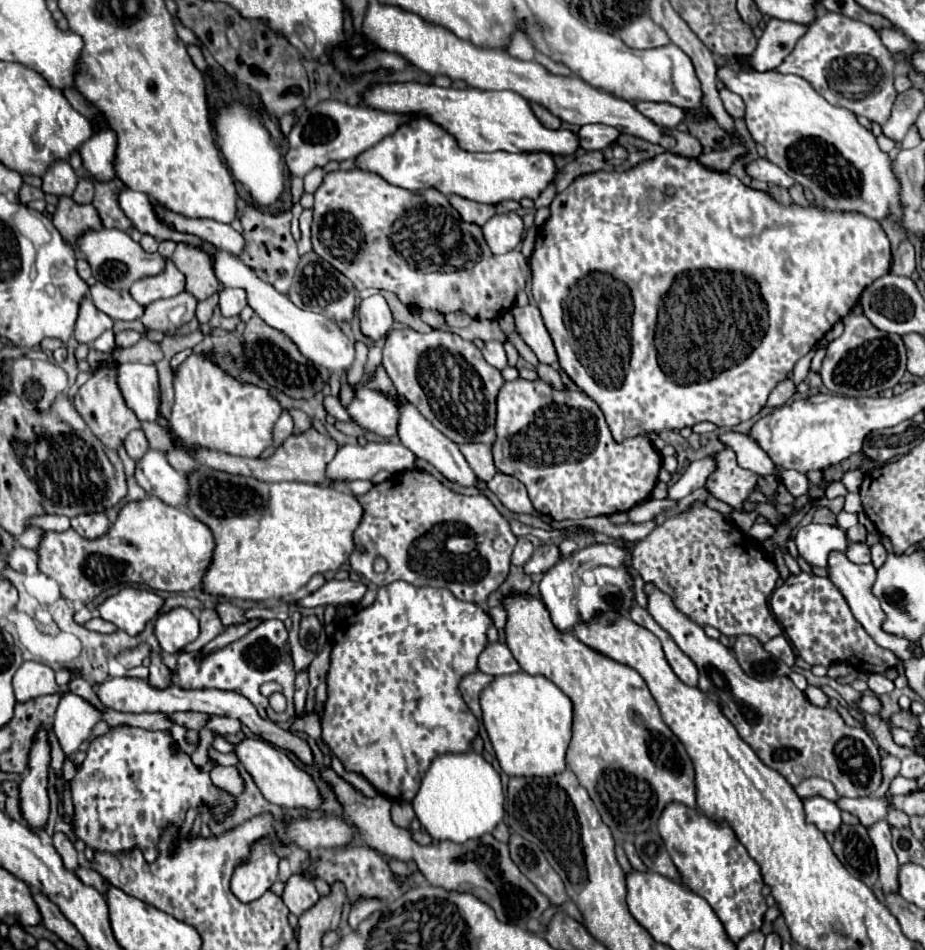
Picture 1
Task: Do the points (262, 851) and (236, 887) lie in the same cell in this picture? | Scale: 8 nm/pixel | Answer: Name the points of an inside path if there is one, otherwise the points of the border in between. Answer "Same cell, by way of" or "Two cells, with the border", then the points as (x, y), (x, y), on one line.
Same cell, by way of (250, 871)

